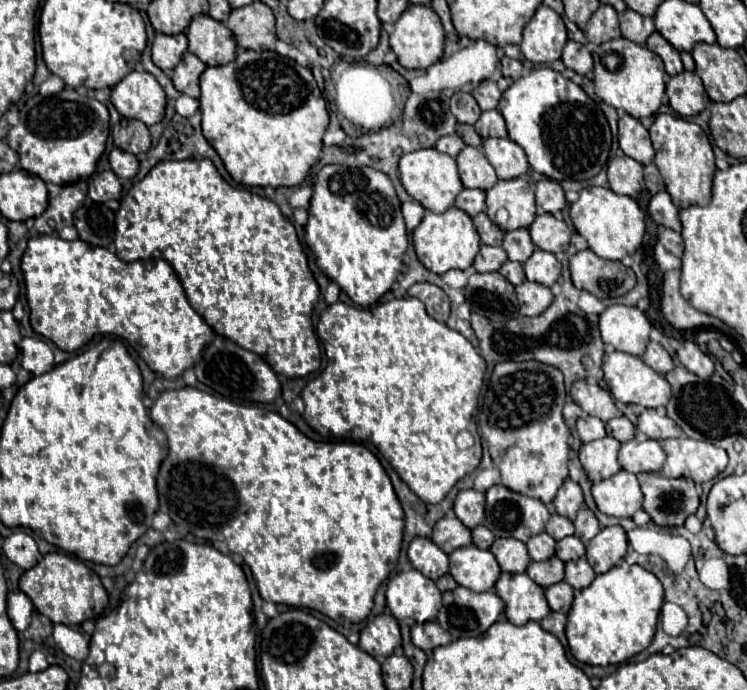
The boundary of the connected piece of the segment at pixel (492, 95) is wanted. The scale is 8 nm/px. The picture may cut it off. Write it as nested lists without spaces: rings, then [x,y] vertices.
[[[483,80],[473,90],[473,96],[475,96],[477,104],[481,106],[481,110],[491,110],[491,108],[497,108],[497,104],[501,100],[501,90],[497,88],[497,84],[493,80]]]

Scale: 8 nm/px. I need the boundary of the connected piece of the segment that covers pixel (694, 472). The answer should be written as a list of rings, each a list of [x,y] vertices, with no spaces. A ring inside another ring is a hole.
[[[681,436],[663,440],[661,446],[667,452],[667,460],[663,464],[665,478],[685,476],[701,484],[717,478],[729,462],[727,452],[711,442]]]

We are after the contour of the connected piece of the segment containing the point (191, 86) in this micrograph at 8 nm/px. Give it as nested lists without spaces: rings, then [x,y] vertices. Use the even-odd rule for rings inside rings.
[[[187,52],[181,62],[175,66],[173,70],[173,84],[179,92],[191,96],[191,98],[199,98],[199,76],[205,70],[205,64],[191,52]]]

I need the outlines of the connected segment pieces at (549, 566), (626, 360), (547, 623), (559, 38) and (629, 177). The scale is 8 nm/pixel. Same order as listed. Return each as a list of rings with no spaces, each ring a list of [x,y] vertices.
[[[553,556],[553,558],[543,560],[543,562],[531,562],[527,568],[527,574],[539,586],[547,588],[547,586],[553,586],[553,584],[563,580],[563,568],[565,568],[565,564],[557,556]]]
[[[604,344],[604,349],[603,372],[605,372],[605,382],[607,382],[613,398],[617,398],[619,402],[625,402],[625,404],[639,404],[645,408],[657,408],[657,406],[665,406],[669,402],[671,386],[665,380],[665,374],[659,374],[653,368],[649,368],[639,356],[614,352],[617,350],[607,344]]]
[[[551,612],[549,616],[545,616],[539,624],[559,638],[563,638],[563,632],[565,632],[567,623],[567,615],[559,612]]]
[[[541,4],[531,22],[523,28],[523,42],[519,48],[533,64],[547,64],[561,58],[565,42],[567,28],[563,18],[549,6]]]
[[[629,156],[611,160],[607,168],[607,176],[611,190],[617,194],[637,198],[639,192],[643,190],[643,166]]]

